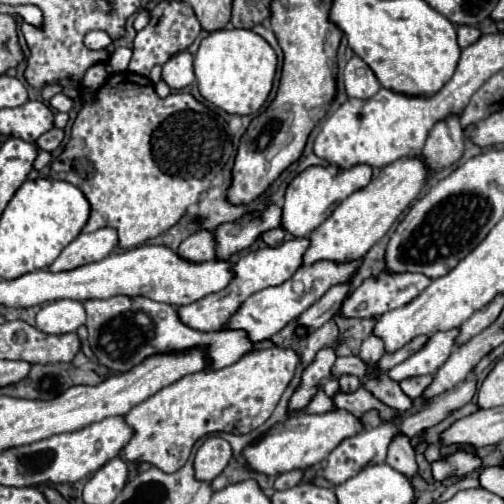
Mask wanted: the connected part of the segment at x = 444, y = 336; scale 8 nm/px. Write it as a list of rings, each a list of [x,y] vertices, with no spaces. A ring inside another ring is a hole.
[[[456,327],[456,329],[450,329],[450,331],[438,331],[438,333],[430,335],[426,345],[420,351],[410,355],[400,365],[392,367],[388,371],[388,375],[394,381],[402,381],[402,379],[414,377],[414,375],[432,375],[432,373],[436,373],[446,363],[446,359],[450,357],[458,333],[460,333],[460,329]]]

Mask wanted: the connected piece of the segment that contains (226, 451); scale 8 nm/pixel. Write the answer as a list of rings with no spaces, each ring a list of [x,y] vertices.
[[[208,437],[194,457],[194,477],[198,481],[214,481],[230,463],[232,449],[226,439]]]

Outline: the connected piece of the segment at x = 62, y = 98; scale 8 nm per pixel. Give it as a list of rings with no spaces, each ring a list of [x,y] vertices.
[[[62,93],[54,95],[49,101],[49,104],[52,108],[58,109],[58,111],[70,111],[74,107],[74,101]]]

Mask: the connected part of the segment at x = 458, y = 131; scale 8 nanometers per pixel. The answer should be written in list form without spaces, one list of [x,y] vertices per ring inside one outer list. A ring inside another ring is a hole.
[[[452,115],[432,127],[422,149],[422,157],[430,167],[430,173],[436,173],[438,169],[458,161],[464,149],[464,135],[458,115]]]

